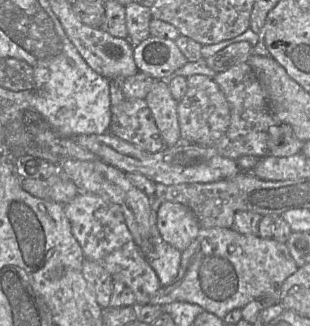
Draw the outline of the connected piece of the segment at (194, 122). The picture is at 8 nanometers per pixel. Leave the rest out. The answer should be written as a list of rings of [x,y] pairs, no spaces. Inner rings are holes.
[[[206,75],[187,78],[187,91],[177,104],[180,145],[212,145],[226,132],[230,122],[229,104],[218,84]]]

